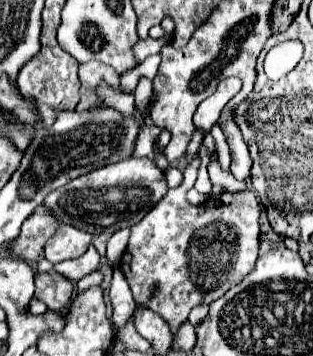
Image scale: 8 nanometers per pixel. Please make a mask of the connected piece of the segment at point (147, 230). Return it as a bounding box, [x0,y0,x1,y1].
[122,156,262,336]

